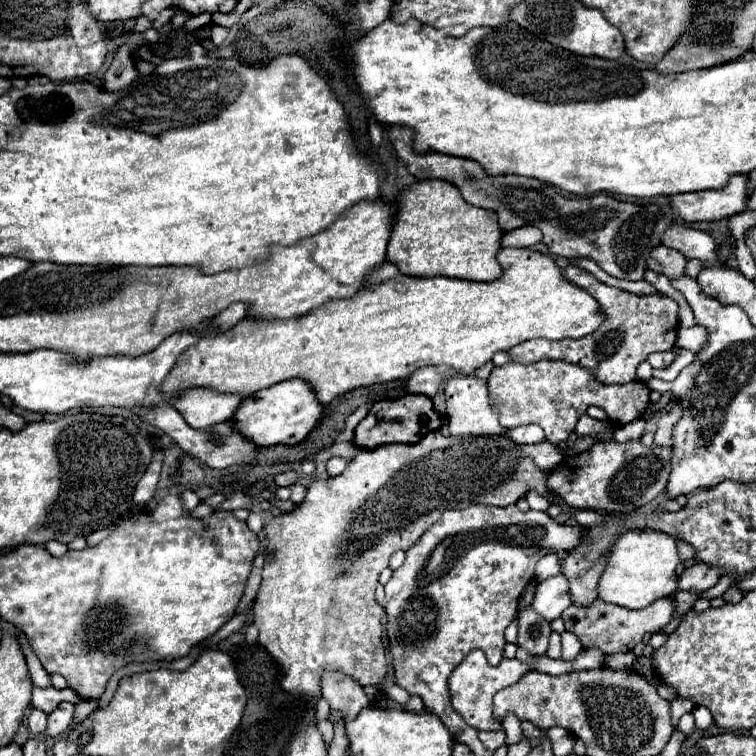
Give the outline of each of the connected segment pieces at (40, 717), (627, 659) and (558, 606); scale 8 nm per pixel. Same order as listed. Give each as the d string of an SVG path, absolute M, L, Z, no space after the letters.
M32 710L28 716L28 728L32 734L42 734L46 730L46 718L48 714L44 714L42 710Z
M620 652L620 654L606 656L606 666L614 668L614 670L632 668L632 664L634 664L634 654L632 654L632 652Z
M564 574L538 582L532 608L538 614L542 614L546 620L552 622L554 618L560 618L564 608L568 608L570 604L572 604L572 598L570 598L568 580L564 578Z

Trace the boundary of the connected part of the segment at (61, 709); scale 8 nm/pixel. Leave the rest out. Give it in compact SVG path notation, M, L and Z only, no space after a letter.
M60 702L58 708L48 718L46 734L52 738L58 738L68 730L68 726L72 726L72 722L74 722L74 704L72 702Z

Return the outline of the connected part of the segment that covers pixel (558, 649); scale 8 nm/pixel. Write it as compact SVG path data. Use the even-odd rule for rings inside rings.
M552 632L550 634L550 644L548 644L548 652L546 652L548 658L560 658L562 656L562 644L560 644L560 634Z

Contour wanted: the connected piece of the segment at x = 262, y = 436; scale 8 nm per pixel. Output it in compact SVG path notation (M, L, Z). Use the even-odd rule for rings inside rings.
M286 380L248 396L232 416L232 428L258 448L278 444L292 446L310 434L310 430L318 424L322 410L322 404L316 400L314 392L304 380Z

